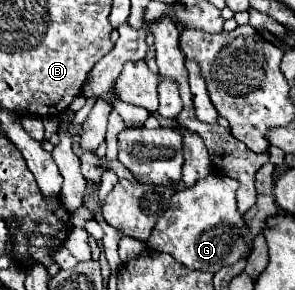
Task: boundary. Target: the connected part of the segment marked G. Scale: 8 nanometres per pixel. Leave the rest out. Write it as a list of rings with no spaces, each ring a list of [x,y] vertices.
[[[210,175],[198,181],[194,187],[178,189],[172,195],[166,213],[158,217],[146,241],[148,247],[172,255],[178,263],[194,271],[216,273],[226,265],[234,265],[248,253],[242,239],[242,235],[248,233],[248,227],[236,209],[236,189],[238,181],[226,175]]]

